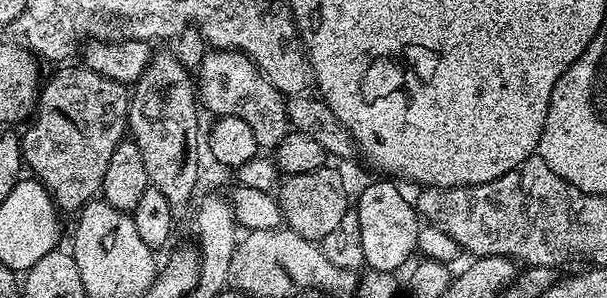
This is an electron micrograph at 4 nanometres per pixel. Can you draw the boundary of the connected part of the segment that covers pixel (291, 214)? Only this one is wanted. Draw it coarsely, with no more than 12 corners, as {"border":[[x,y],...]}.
{"border":[[332,165],[278,187],[283,226],[321,241],[349,207]]}

